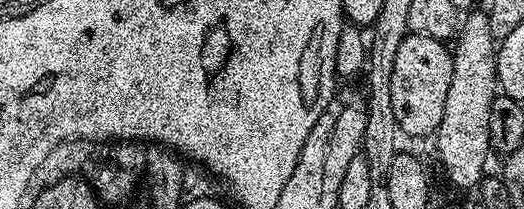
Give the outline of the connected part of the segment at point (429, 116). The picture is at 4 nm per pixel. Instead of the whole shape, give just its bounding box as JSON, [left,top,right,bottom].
[392,34,454,136]

